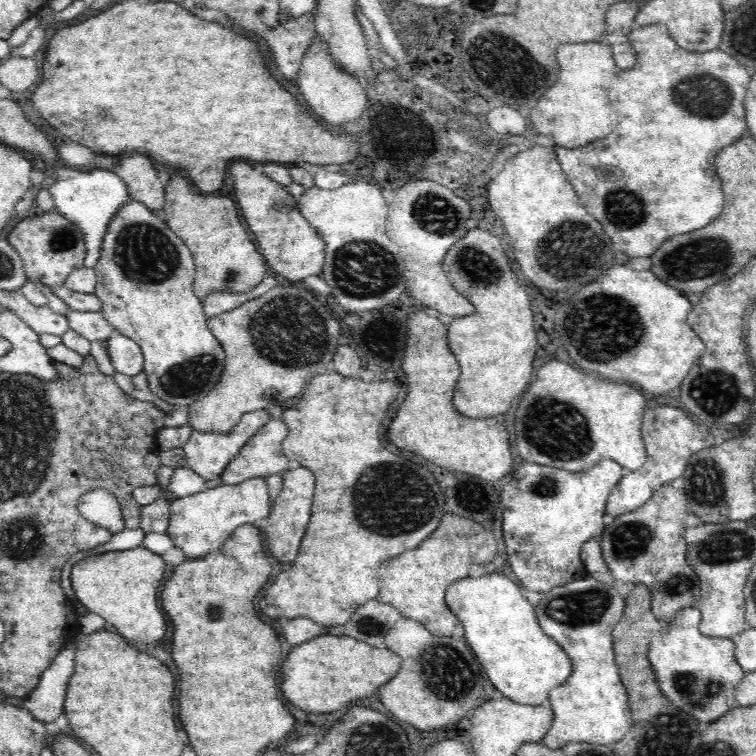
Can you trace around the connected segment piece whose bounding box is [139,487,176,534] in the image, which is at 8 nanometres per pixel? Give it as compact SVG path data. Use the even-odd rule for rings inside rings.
M164 487L159 490L159 497L151 503L141 505L139 529L145 533L166 532L169 523L169 506L176 498L166 494Z

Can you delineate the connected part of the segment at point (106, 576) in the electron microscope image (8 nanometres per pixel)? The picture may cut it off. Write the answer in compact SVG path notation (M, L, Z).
M143 546L130 550L115 550L102 554L85 554L71 570L70 580L76 602L90 612L99 614L112 624L128 642L156 642L166 632L162 612L156 607L156 588L164 578L166 565L161 555L150 552Z

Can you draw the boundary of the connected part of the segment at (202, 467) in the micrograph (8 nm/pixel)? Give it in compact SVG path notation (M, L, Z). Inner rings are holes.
M269 409L253 410L244 414L240 422L236 424L236 428L228 434L216 434L215 432L196 432L192 431L188 442L183 446L187 466L192 469L198 476L201 476L205 482L214 482L220 480L224 470L232 459L236 458L240 450L246 446L248 440L257 433L264 424L268 424L272 420L272 416L268 413Z

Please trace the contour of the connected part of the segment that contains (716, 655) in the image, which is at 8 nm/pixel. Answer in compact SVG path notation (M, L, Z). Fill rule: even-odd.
M698 606L680 609L676 616L649 644L648 660L661 693L676 708L686 708L700 722L714 722L728 710L736 708L732 696L746 672L734 655L735 644L729 638L708 637L700 632L701 612Z

